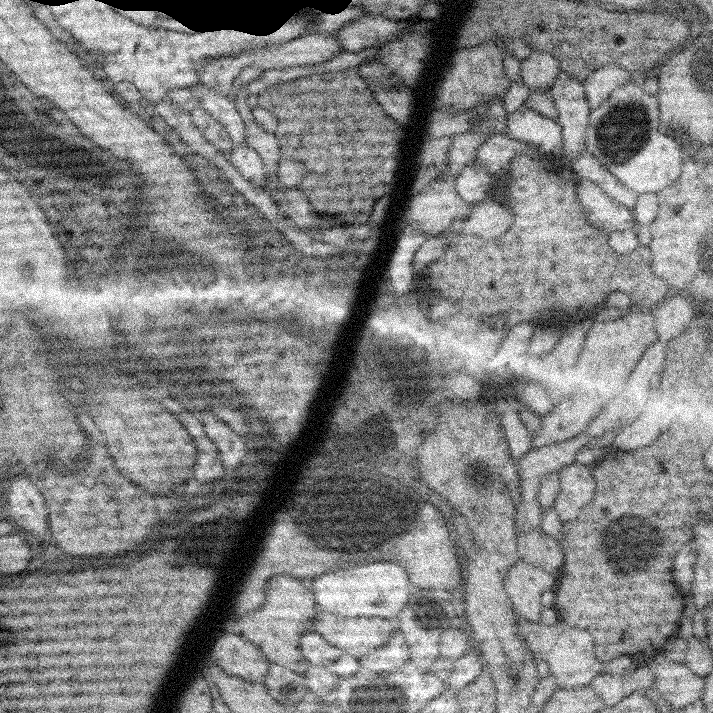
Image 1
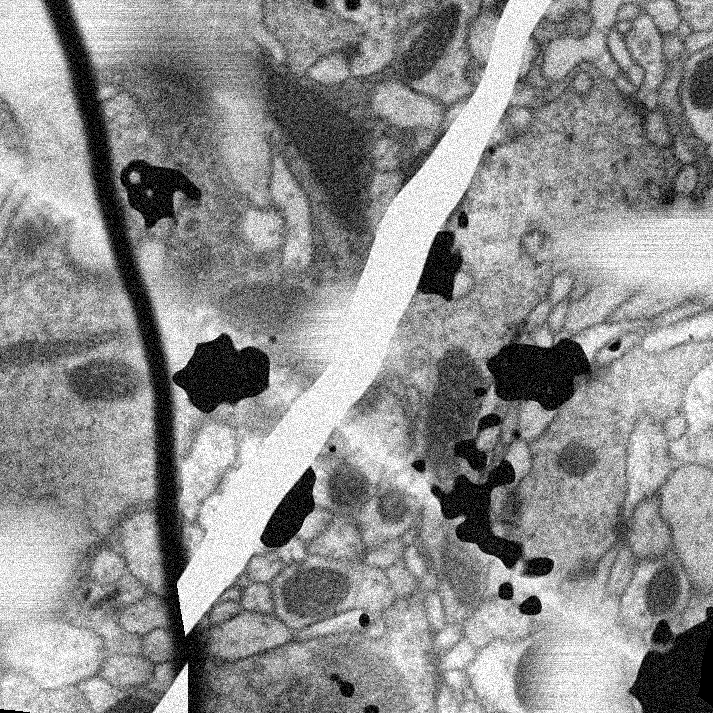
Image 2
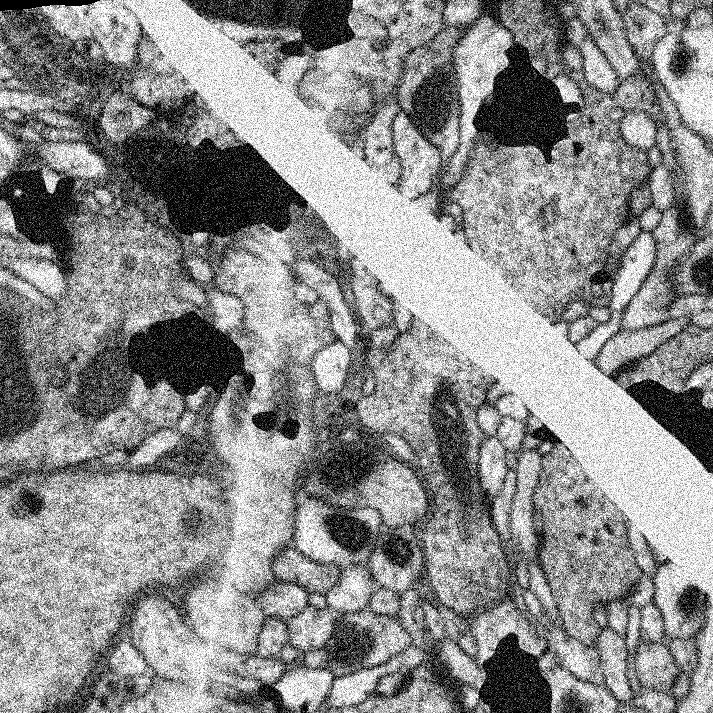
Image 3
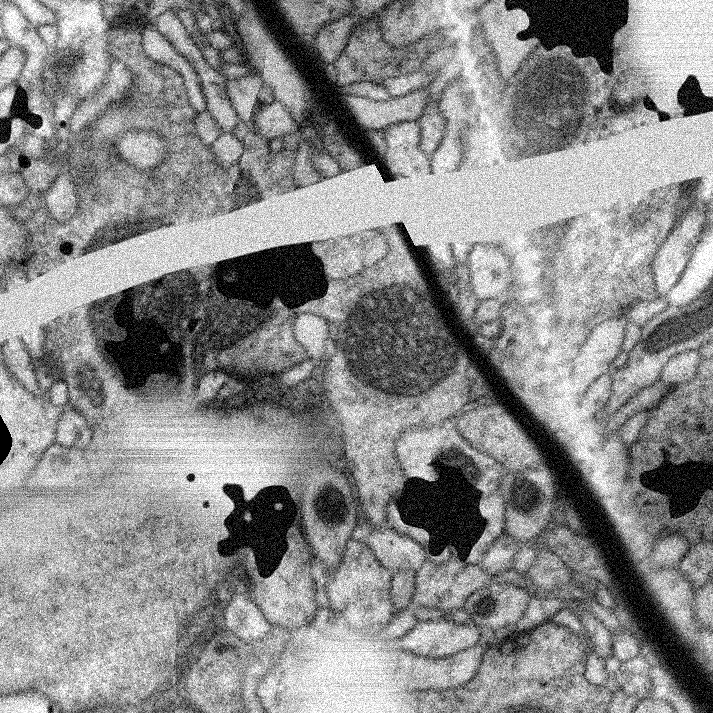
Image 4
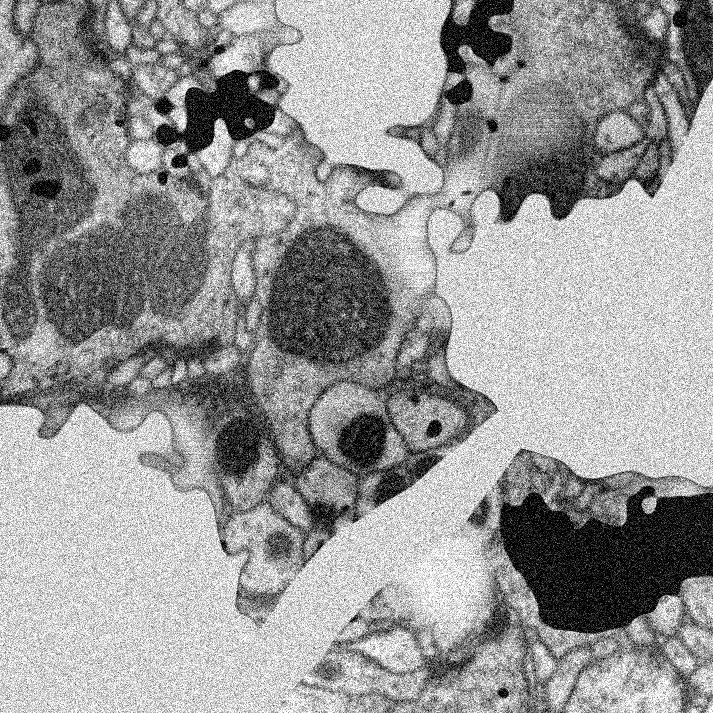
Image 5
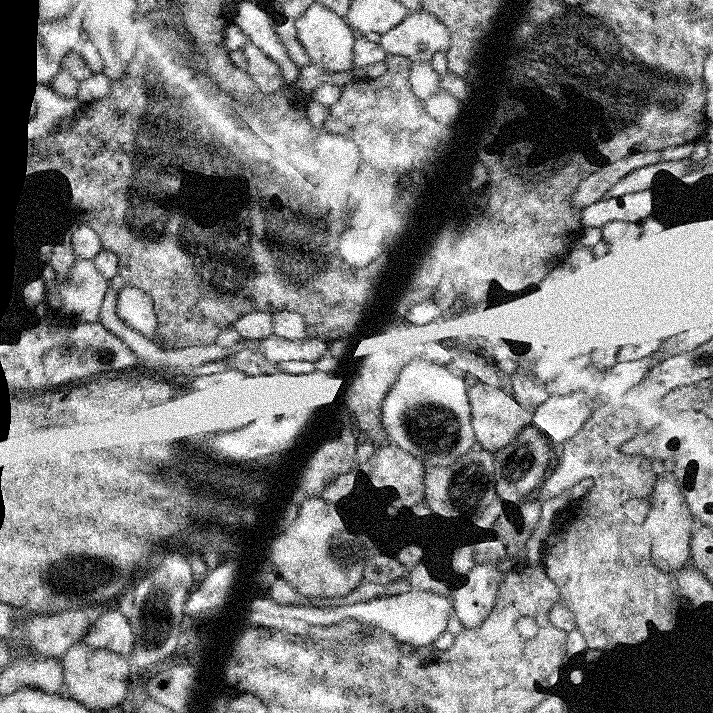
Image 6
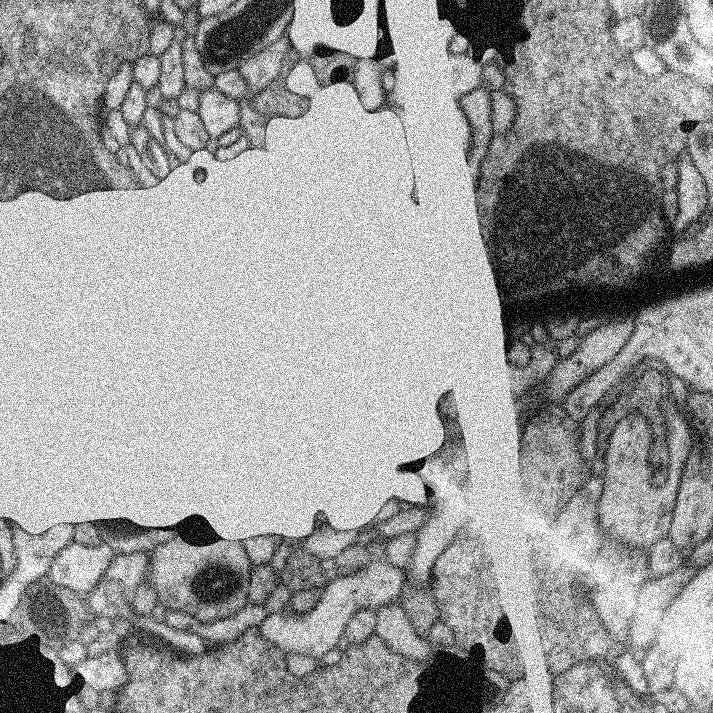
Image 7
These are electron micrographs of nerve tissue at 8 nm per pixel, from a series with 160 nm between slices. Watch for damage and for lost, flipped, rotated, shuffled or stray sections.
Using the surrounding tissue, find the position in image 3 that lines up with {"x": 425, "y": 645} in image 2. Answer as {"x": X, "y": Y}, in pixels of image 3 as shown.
{"x": 454, "y": 685}

